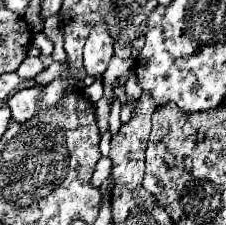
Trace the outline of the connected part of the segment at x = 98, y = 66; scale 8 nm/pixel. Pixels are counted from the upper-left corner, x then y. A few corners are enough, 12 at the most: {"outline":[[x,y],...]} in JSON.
{"outline":[[97,24],[83,48],[91,78],[113,58],[113,36]]}

